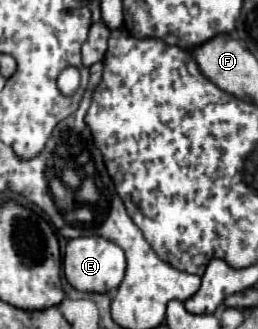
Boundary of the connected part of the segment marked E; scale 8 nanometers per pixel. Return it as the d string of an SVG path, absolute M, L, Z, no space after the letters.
M79 237L71 239L67 243L67 249L63 256L63 274L65 279L79 291L95 291L95 293L107 293L111 289L117 289L125 275L125 253L115 243L103 239L103 237Z

